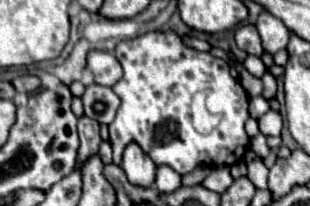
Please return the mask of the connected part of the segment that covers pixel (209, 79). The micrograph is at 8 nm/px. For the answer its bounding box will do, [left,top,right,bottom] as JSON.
[109,31,249,175]

